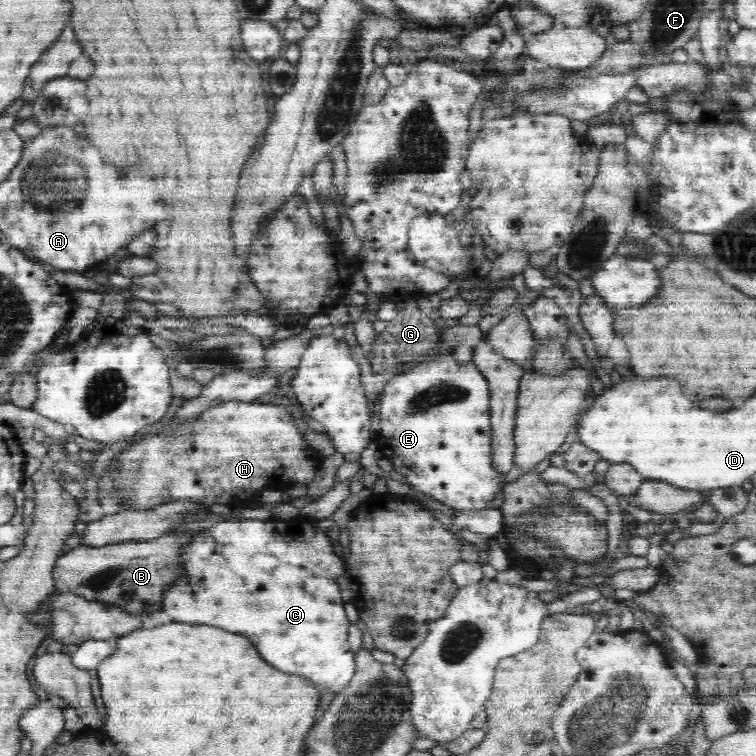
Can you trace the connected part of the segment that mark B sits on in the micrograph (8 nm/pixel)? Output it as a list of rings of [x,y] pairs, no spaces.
[[[168,536],[148,541],[126,541],[106,546],[78,545],[63,554],[54,565],[58,590],[68,590],[89,600],[110,603],[130,615],[148,616],[161,610],[163,592],[180,577],[180,548],[188,536]]]

